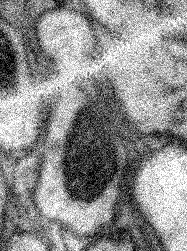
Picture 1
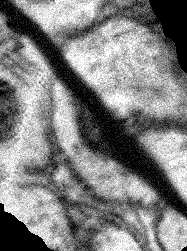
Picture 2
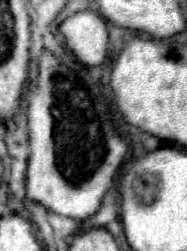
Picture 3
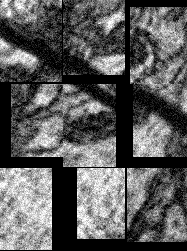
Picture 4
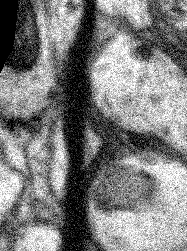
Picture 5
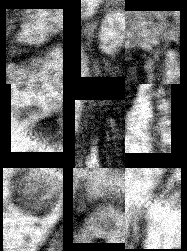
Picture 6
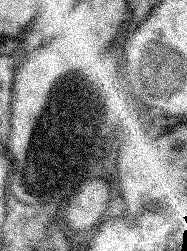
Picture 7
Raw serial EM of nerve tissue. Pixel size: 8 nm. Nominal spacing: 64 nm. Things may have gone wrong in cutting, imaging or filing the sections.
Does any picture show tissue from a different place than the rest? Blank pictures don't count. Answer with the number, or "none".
4

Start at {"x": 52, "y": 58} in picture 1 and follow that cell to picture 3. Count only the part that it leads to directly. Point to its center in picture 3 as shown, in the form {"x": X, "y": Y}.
{"x": 86, "y": 34}

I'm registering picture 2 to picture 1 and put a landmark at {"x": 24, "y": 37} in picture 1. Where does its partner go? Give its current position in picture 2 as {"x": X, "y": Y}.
{"x": 8, "y": 68}

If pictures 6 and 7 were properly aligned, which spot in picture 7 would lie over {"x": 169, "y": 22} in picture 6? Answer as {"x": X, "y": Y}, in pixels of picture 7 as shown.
{"x": 1, "y": 229}

